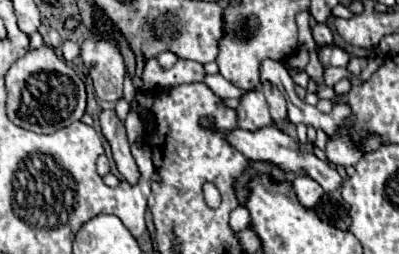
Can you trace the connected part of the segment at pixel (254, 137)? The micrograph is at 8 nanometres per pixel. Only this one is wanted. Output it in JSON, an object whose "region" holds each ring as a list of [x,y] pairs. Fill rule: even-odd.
{"region":[[[267,126],[265,130],[257,130],[257,132],[247,132],[247,130],[237,128],[237,130],[233,130],[233,132],[227,134],[227,142],[229,142],[231,146],[235,146],[235,148],[237,148],[245,158],[249,158],[249,160],[269,162],[269,164],[281,168],[281,170],[287,172],[287,174],[295,174],[295,172],[301,172],[301,170],[307,172],[307,176],[311,176],[315,182],[319,182],[325,192],[337,190],[337,188],[341,186],[341,176],[337,174],[335,168],[331,168],[327,162],[319,160],[315,154],[311,154],[311,152],[307,152],[307,150],[301,152],[299,144],[297,144],[293,138],[289,138],[285,132],[277,130],[275,126]]]}

